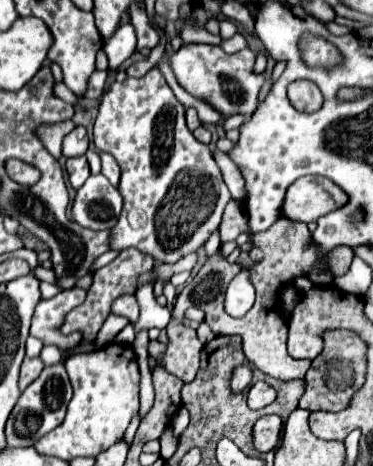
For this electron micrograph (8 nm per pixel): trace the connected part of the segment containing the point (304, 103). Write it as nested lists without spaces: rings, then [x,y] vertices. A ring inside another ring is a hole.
[[[298,80],[288,88],[288,96],[293,107],[300,112],[311,113],[323,104],[323,95],[310,80]]]

